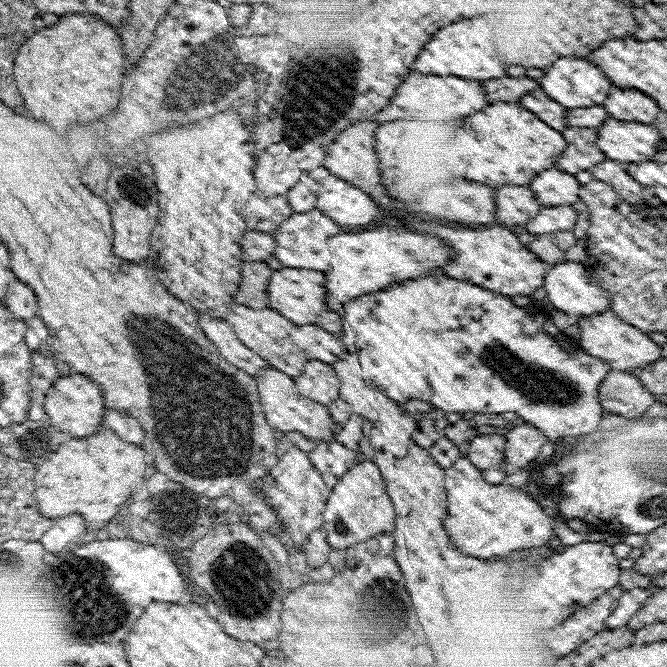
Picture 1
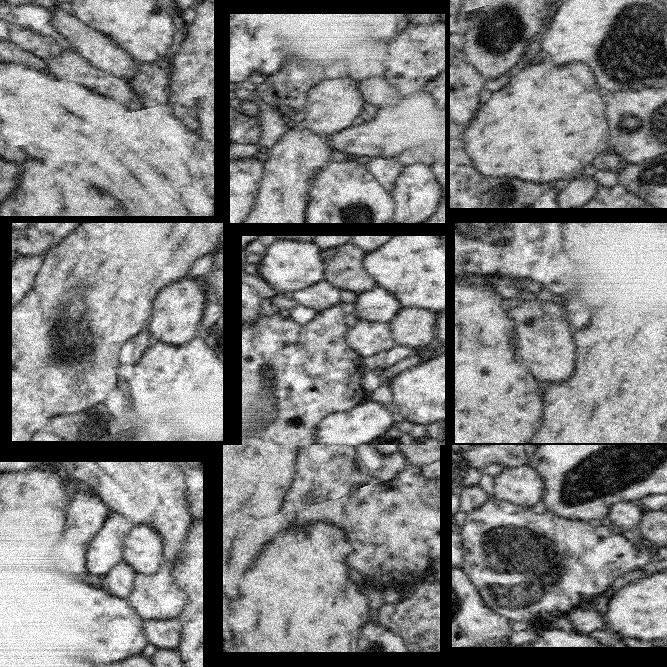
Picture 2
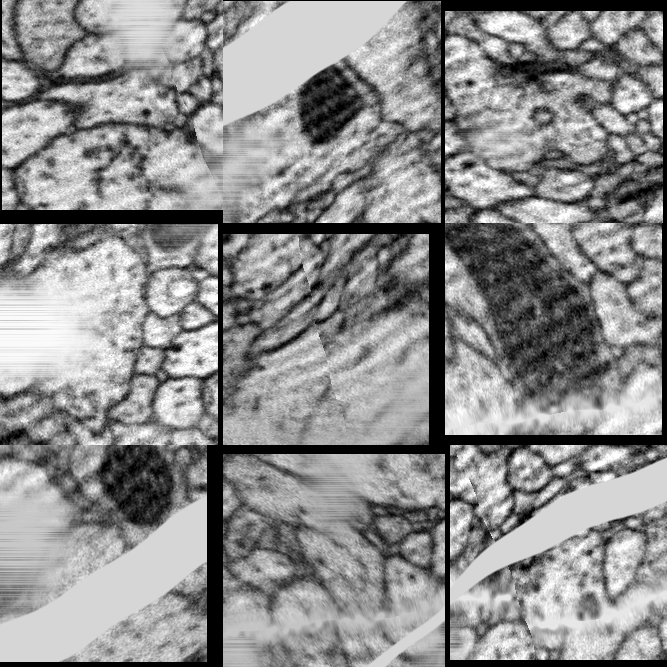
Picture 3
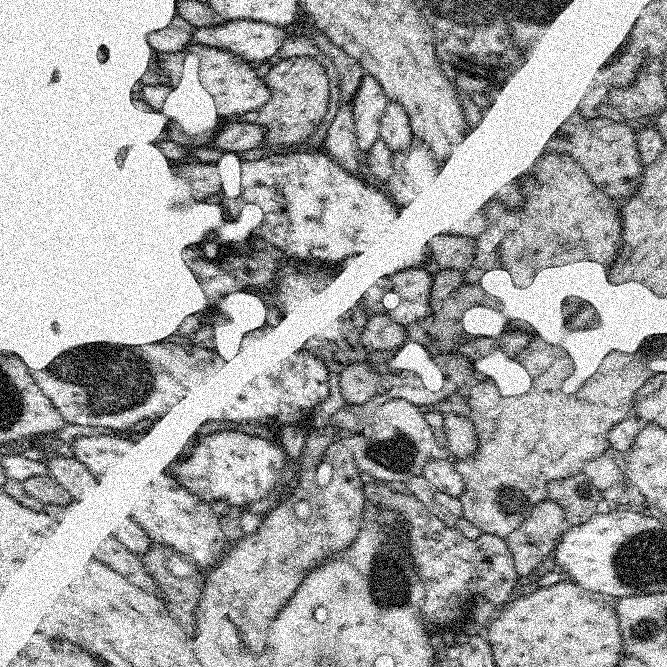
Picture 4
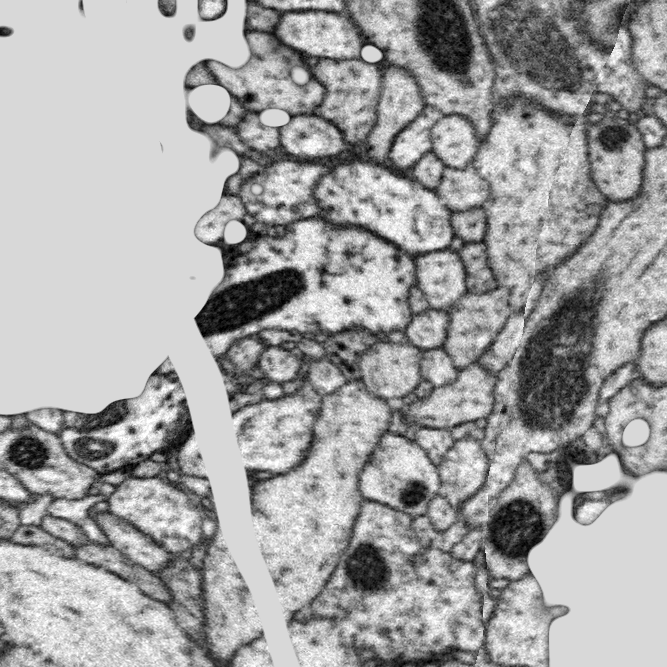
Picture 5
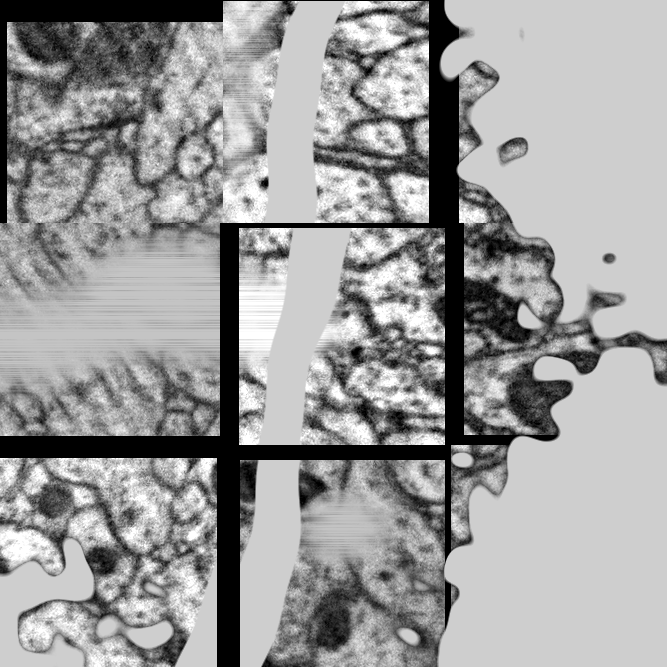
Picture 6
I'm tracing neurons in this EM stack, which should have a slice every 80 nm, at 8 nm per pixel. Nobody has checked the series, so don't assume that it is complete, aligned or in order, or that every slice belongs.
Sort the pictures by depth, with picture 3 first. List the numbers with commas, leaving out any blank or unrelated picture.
3, 1, 5, 2, 6, 4

